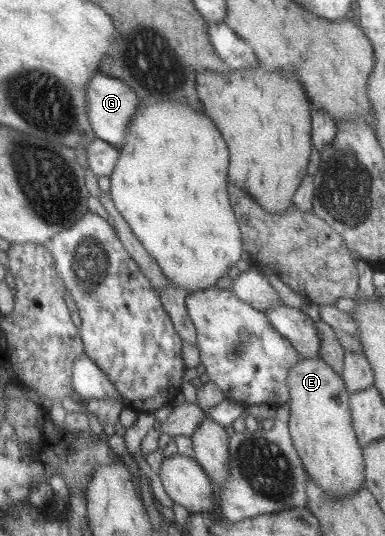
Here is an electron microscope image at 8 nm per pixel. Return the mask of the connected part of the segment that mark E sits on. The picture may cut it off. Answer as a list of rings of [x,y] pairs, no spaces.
[[[300,358],[299,362],[290,368],[286,378],[286,385],[288,386],[288,393],[290,396],[290,399],[287,402],[288,407],[290,408],[288,416],[288,433],[292,440],[293,448],[296,450],[297,456],[300,458],[302,467],[306,472],[306,476],[310,478],[325,494],[328,494],[328,496],[334,496],[335,498],[346,496],[346,494],[352,494],[352,492],[362,488],[364,479],[362,448],[359,448],[359,445],[357,444],[356,436],[352,427],[349,410],[349,393],[345,390],[342,377],[337,376],[335,371],[332,368],[329,368],[329,366],[327,366],[327,364],[325,364],[325,362],[320,358]]]

